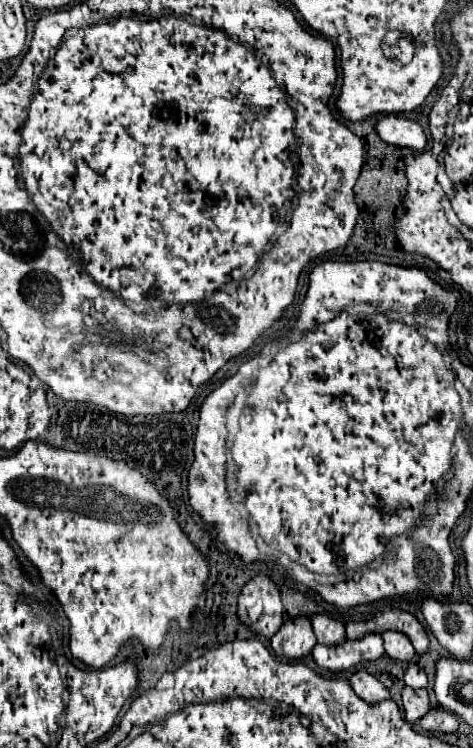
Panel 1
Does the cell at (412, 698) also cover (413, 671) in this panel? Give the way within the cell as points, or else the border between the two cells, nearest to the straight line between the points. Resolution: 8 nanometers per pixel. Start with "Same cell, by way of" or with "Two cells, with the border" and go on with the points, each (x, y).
Two cells, with the border (406, 686), (412, 687), (413, 689), (427, 688)

